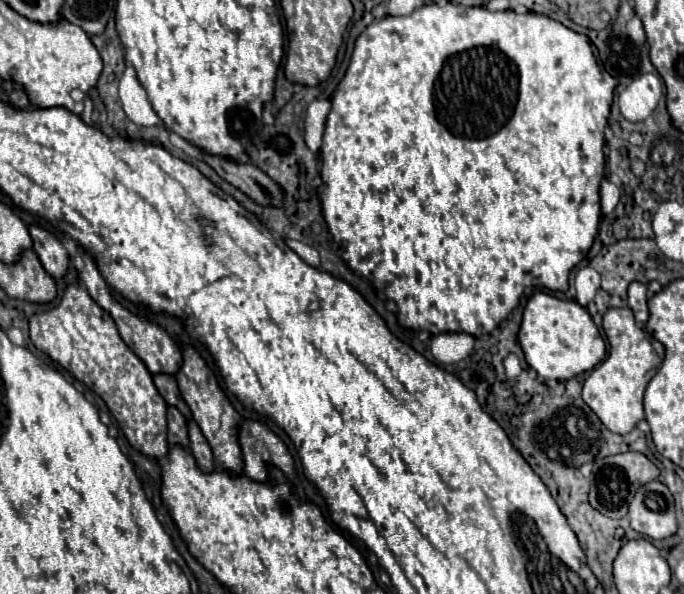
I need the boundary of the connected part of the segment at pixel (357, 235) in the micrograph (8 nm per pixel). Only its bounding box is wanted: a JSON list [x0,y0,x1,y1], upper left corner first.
[320,4,616,336]

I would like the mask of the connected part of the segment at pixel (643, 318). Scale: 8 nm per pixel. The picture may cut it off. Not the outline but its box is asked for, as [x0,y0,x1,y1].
[628,282,648,328]

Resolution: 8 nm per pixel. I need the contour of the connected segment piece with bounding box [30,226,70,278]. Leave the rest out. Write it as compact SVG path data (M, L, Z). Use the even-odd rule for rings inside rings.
M38 226L30 228L30 236L34 242L34 252L38 254L46 272L50 272L50 276L54 278L62 278L68 272L70 256L64 246L60 248L60 240L54 238L48 230Z

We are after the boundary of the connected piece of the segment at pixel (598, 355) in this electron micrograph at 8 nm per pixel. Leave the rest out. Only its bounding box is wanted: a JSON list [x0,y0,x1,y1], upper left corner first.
[518,292,606,380]

